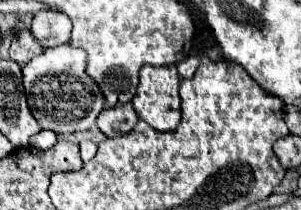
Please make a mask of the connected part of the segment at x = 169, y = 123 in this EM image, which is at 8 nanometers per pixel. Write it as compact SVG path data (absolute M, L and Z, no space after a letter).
M147 64L139 76L139 86L131 100L137 116L155 130L175 130L181 122L177 68Z

